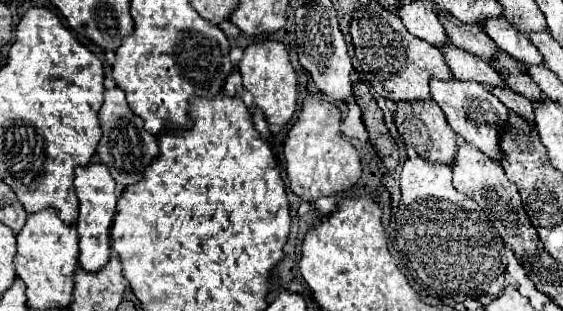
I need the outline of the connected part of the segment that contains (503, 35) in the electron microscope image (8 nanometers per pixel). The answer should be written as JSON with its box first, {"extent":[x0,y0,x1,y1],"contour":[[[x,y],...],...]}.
{"extent":[483,18,543,66],"contour":[[[505,18],[487,20],[483,28],[491,36],[491,40],[495,40],[495,44],[515,60],[521,60],[525,66],[543,66],[541,52],[529,42],[527,36],[519,34],[515,26],[511,26]]]}

